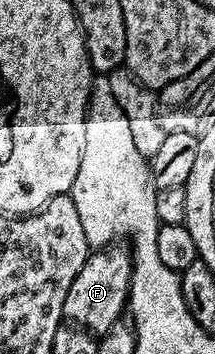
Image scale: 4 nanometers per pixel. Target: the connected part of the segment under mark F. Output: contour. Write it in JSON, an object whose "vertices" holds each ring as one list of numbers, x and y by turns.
{"vertices":[[112,241,88,254,81,273,73,277,73,285,69,285,69,294,65,297,64,320,90,331,96,337,109,333,109,325,124,318,129,307,133,255,126,246,118,247,117,244]]}

